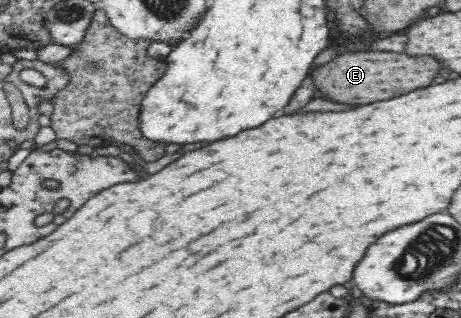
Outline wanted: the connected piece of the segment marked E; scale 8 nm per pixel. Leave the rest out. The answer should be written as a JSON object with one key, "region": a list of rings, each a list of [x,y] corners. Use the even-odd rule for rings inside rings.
{"region":[[[370,51],[370,53],[352,53],[352,55],[336,57],[332,63],[314,71],[314,81],[316,87],[334,101],[364,105],[364,103],[386,101],[416,89],[430,87],[440,73],[442,73],[442,63],[434,57],[410,57],[404,53]],[[404,65],[410,65],[408,75],[406,69],[402,69]]]}

